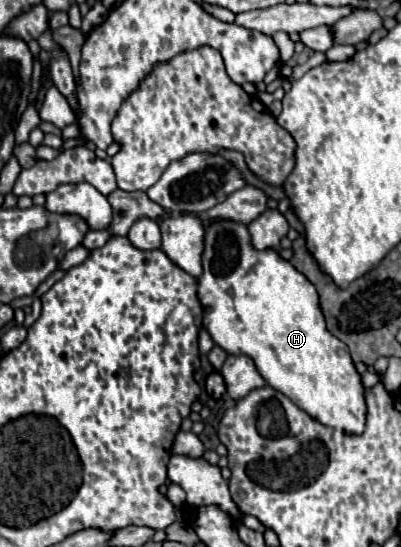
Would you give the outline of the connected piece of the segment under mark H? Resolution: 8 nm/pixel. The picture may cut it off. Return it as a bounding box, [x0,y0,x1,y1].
[198,218,366,434]

